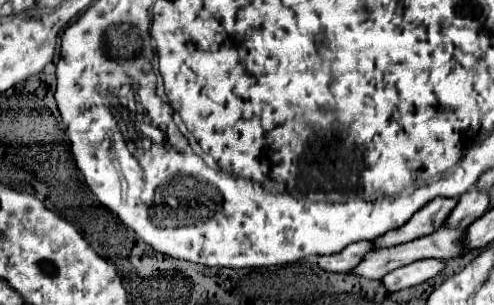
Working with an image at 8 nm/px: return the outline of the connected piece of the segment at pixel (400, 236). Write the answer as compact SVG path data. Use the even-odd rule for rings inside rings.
M434 198L428 206L424 206L424 210L418 210L408 224L390 230L388 234L384 234L382 238L374 240L374 244L378 248L388 248L388 246L398 246L410 240L416 240L420 236L432 234L432 230L438 230L440 226L446 224L448 214L454 210L456 206L456 198Z

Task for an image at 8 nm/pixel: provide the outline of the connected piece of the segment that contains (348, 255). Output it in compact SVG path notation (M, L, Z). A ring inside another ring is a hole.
M356 242L352 246L346 246L342 252L332 256L320 256L318 264L320 268L328 272L350 272L358 266L358 262L364 258L364 254L376 250L372 242Z

